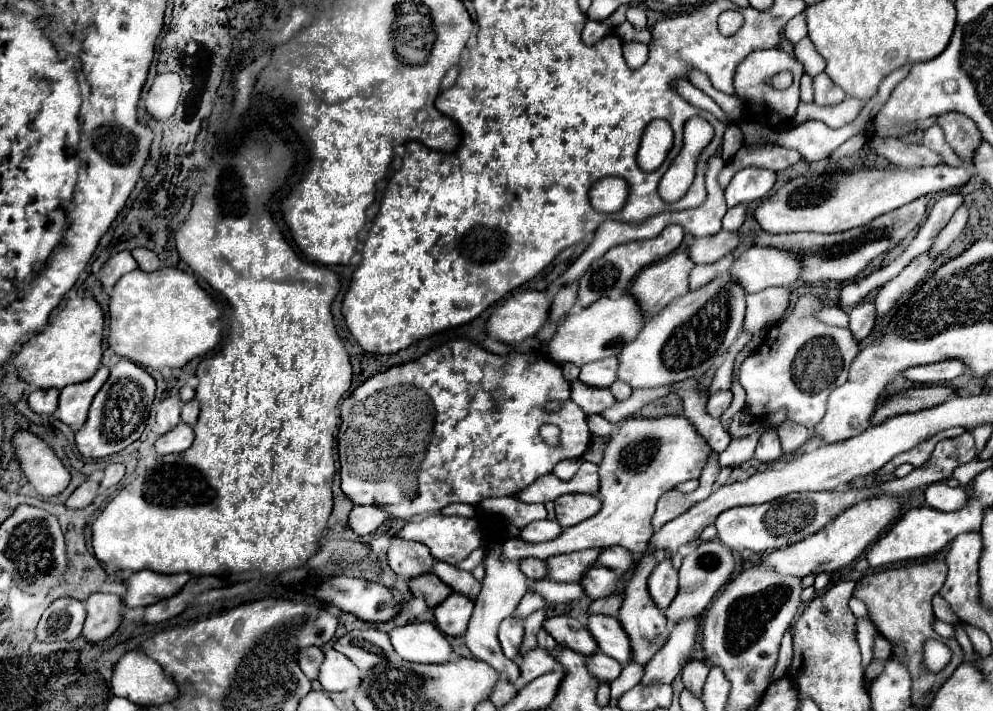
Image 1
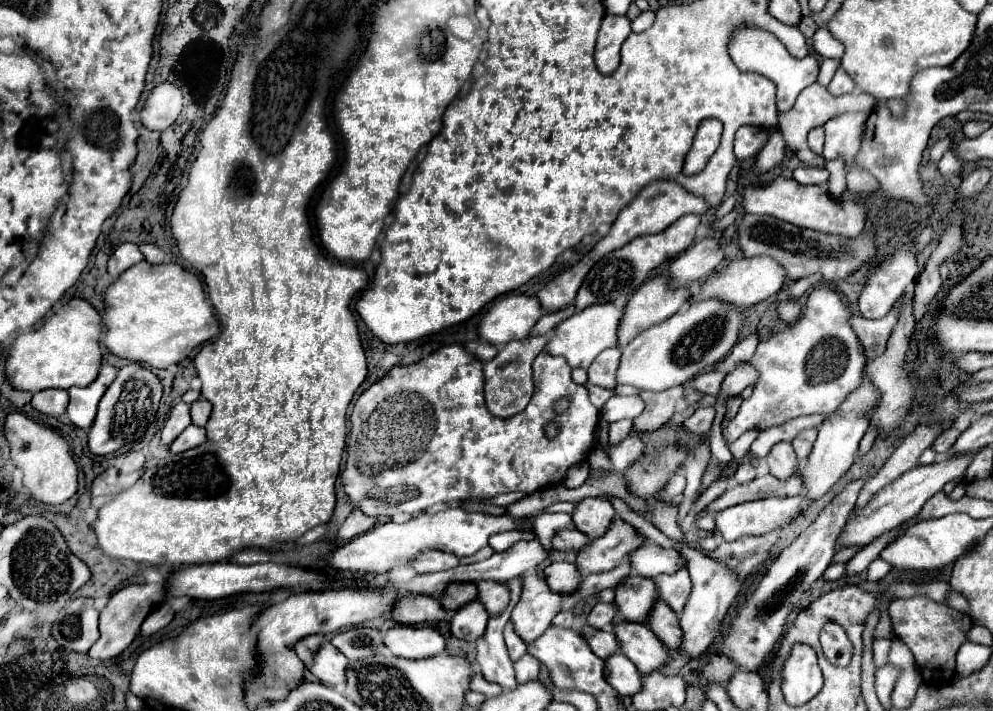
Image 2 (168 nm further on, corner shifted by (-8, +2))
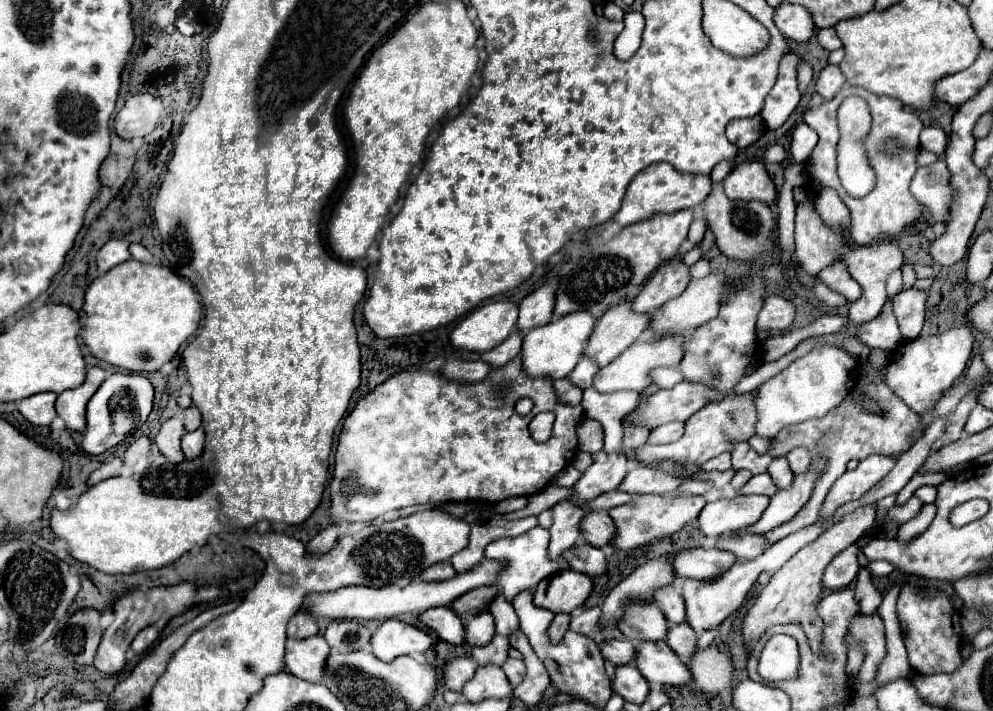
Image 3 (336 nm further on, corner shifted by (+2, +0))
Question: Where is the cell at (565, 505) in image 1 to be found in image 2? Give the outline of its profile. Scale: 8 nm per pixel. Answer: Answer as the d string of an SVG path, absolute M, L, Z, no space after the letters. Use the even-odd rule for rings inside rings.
M587 497L577 503L577 509L573 513L573 525L589 535L591 539L597 539L607 533L609 525L613 523L615 509L605 497Z

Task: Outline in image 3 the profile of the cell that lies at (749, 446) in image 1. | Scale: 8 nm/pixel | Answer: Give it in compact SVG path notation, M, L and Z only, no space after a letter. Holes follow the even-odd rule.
M869 357L861 365L863 365L863 377L859 379L859 389L851 391L849 397L845 397L845 401L841 401L841 405L837 405L837 409L831 409L825 417L803 421L797 425L789 425L789 427L781 429L781 433L777 433L777 437L773 437L771 449L769 449L771 457L787 455L789 449L803 445L813 453L813 457L825 457L829 461L829 467L821 475L821 479L817 481L811 499L801 507L801 511L791 521L787 521L785 525L779 525L777 529L771 529L769 533L761 535L761 537L765 537L765 547L769 547L773 541L779 541L781 537L787 537L789 533L795 533L797 529L803 529L805 525L813 525L817 521L819 507L821 507L827 491L845 473L845 465L851 459L861 461L873 453L887 453L887 455L889 453L903 453L905 449L909 449L909 445L913 445L913 439L919 433L919 415L915 411L911 411L893 393L891 387L887 387L883 369L873 367ZM863 397L871 399L877 405L877 409L881 409L881 411L869 411L867 407L863 407L861 405Z

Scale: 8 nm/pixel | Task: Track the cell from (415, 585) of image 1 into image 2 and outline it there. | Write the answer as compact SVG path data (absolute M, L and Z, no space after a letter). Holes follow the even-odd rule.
M451 583L445 593L441 595L441 603L449 611L457 611L459 607L477 599L477 585L475 583Z

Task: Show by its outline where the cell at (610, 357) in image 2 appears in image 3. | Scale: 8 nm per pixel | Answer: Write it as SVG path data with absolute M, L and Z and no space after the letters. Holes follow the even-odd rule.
M583 357L583 359L579 361L579 365L573 369L573 373L569 375L569 379L571 379L577 387L587 389L587 387L593 385L593 377L595 377L597 371L599 371L597 363L595 363L593 359L589 359L589 357Z

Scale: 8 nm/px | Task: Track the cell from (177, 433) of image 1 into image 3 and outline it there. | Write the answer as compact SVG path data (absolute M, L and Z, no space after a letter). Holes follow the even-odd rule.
M201 427L197 431L185 433L181 437L181 449L183 449L185 457L197 457L203 449L203 441L205 441L205 431Z

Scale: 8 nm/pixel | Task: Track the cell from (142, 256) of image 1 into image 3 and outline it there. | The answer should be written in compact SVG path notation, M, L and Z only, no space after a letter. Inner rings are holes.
M131 243L131 245L129 245L129 251L131 251L133 259L137 259L137 261L141 261L141 263L151 263L151 261L153 261L153 255L151 255L143 245L139 245L139 243Z

